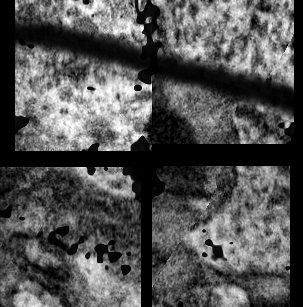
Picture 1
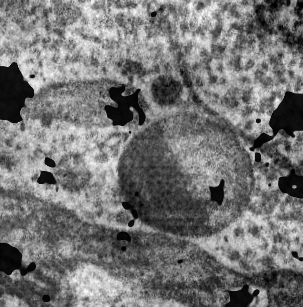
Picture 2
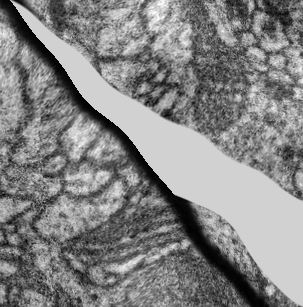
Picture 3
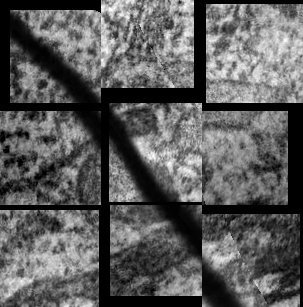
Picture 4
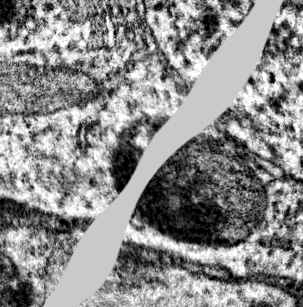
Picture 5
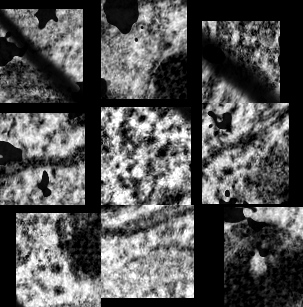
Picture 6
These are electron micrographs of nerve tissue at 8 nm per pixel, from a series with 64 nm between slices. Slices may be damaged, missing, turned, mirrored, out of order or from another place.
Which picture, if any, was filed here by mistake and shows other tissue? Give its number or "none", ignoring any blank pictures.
3

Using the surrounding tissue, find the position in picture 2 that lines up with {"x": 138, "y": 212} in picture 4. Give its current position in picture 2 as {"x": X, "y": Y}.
{"x": 203, "y": 226}

